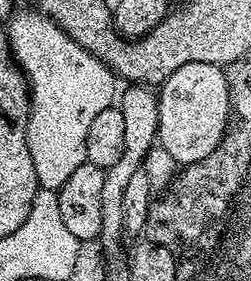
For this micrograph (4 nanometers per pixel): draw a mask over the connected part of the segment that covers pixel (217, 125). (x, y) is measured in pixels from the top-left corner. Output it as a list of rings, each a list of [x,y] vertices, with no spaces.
[[[189,62],[189,66],[181,66],[173,70],[173,74],[169,74],[164,84],[158,85],[157,95],[159,97],[158,147],[167,150],[169,157],[173,158],[179,166],[196,164],[203,158],[209,158],[209,154],[217,150],[233,119],[226,71],[218,64]]]

